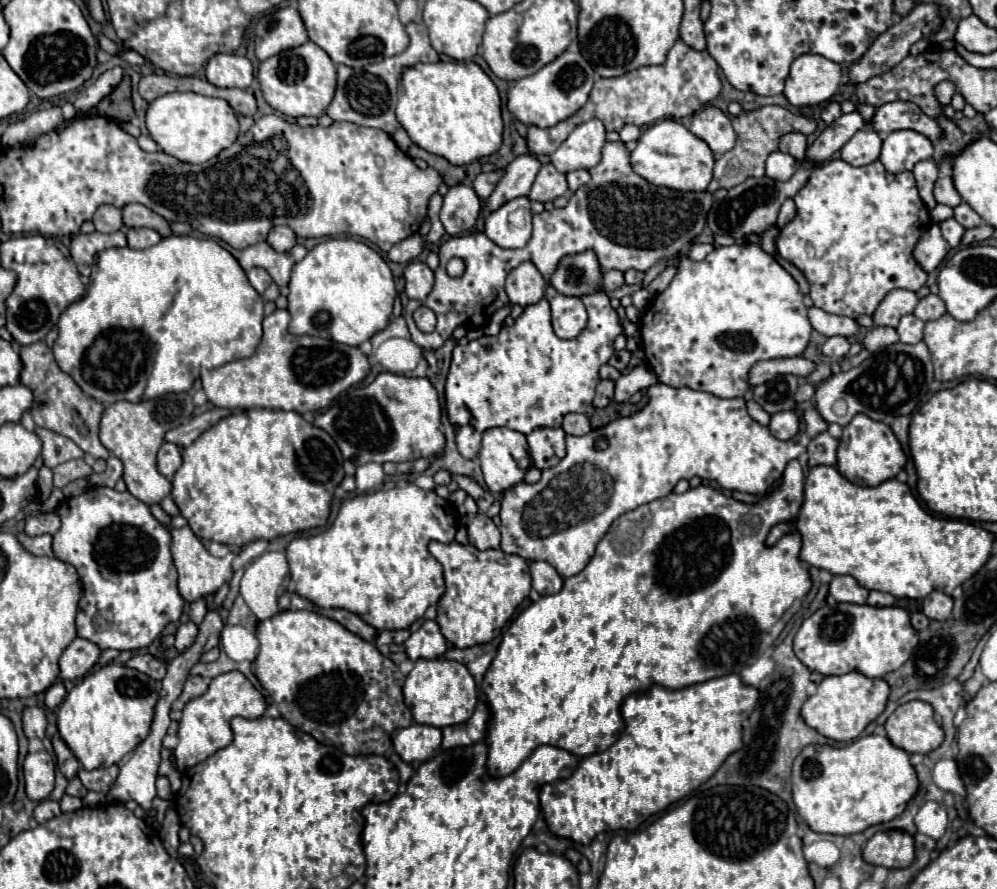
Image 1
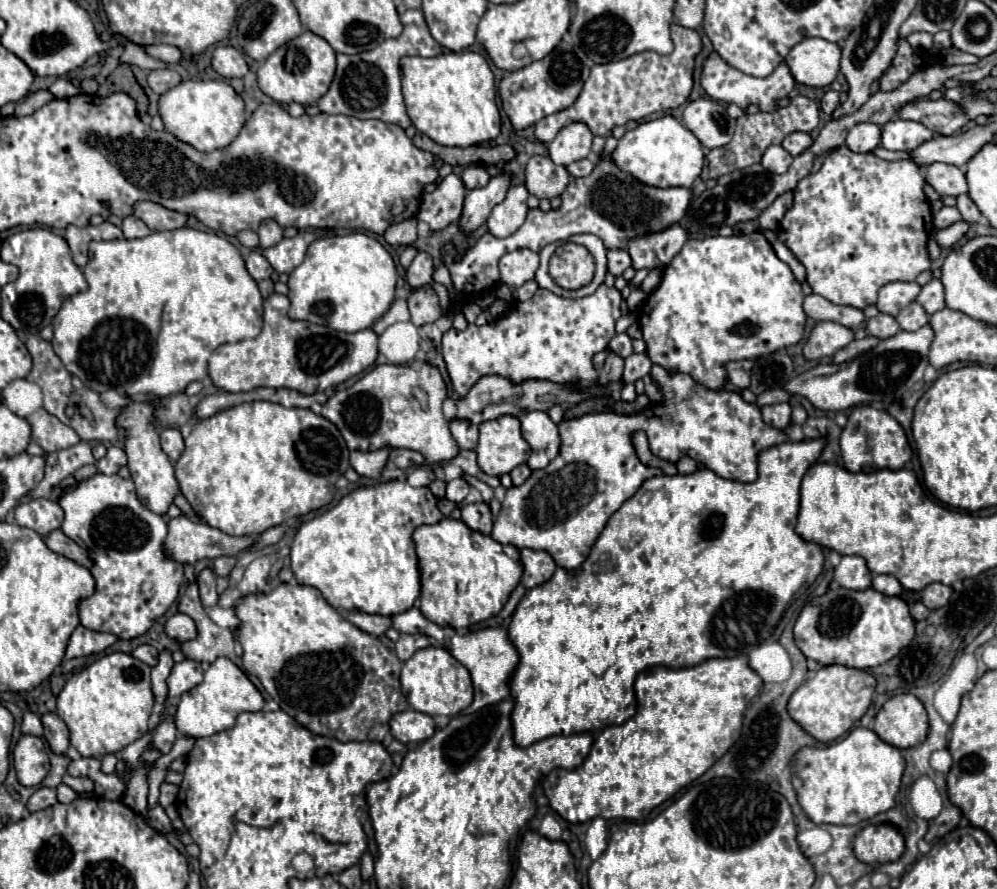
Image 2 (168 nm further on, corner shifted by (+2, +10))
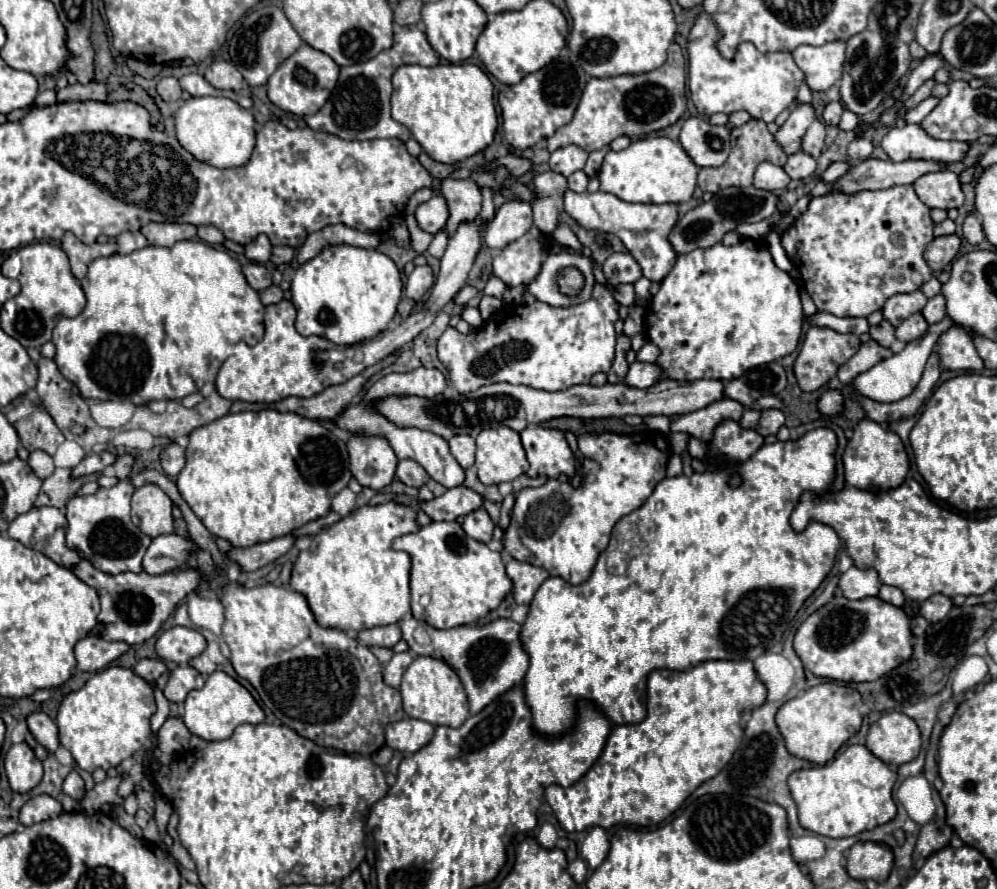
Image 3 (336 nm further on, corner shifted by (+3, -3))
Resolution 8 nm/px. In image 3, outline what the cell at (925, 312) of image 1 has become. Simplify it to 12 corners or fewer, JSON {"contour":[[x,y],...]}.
{"contour":[[944,296],[930,298],[922,314],[928,324],[946,316]]}

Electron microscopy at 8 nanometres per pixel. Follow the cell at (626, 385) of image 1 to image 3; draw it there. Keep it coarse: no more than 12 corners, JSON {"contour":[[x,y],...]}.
{"contour":[[634,362],[624,378],[626,386],[650,388],[662,378],[662,368]]}

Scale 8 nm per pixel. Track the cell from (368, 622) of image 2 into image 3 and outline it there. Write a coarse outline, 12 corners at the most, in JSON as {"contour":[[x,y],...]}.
{"contour":[[398,624],[362,630],[364,646],[392,648],[402,638]]}

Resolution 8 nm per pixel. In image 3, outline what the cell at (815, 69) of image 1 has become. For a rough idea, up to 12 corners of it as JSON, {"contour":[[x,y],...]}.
{"contour":[[846,40],[798,46],[792,56],[814,92],[842,76]]}

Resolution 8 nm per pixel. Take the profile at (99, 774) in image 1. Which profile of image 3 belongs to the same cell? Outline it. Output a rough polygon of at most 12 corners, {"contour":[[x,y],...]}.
{"contour":[[72,770],[64,780],[64,794],[82,800],[84,780]]}

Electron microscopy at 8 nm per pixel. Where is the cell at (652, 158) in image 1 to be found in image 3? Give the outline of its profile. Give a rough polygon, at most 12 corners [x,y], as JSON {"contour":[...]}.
{"contour":[[678,142],[608,152],[602,192],[626,202],[688,202],[698,168]]}

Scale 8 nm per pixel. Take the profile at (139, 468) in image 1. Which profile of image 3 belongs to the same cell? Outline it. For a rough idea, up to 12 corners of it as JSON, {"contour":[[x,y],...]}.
{"contour":[[154,484],[132,498],[132,522],[150,538],[172,534],[172,500]]}

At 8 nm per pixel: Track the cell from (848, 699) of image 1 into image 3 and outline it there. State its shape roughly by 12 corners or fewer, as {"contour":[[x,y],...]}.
{"contour":[[822,682],[784,702],[792,756],[822,766],[860,730],[856,690]]}

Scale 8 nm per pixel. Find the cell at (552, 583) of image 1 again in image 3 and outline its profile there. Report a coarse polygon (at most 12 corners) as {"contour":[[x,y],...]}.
{"contour":[[510,560],[506,572],[516,604],[530,604],[550,576],[544,568]]}

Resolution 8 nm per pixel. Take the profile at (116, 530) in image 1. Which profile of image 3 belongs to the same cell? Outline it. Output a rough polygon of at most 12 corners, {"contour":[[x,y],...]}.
{"contour":[[130,476],[66,506],[66,544],[106,574],[142,572]]}

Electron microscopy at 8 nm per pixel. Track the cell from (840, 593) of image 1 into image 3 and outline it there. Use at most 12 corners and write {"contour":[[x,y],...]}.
{"contour":[[852,566],[840,576],[848,600],[878,596],[876,570]]}

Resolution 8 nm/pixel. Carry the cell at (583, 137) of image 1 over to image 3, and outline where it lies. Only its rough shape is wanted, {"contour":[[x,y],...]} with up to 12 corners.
{"contour":[[576,144],[552,152],[554,172],[570,176],[584,168],[588,152]]}

